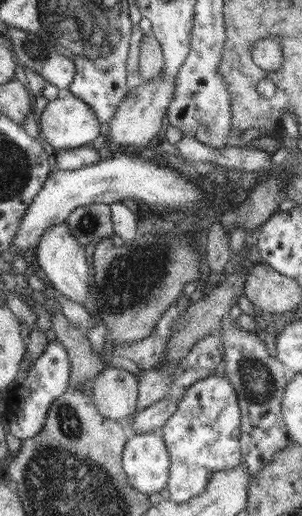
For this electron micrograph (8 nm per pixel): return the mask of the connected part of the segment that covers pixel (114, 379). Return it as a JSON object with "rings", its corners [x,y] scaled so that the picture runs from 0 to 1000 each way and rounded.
{"rings":[[[358,709],[308,736],[301,764],[341,804],[414,820],[450,797],[460,758],[454,727]]]}

